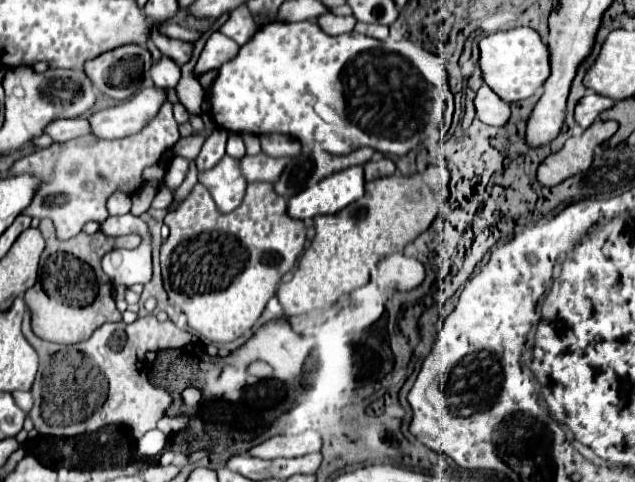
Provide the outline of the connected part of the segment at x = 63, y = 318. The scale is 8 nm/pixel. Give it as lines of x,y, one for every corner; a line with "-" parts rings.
43,219
39,229
47,243
41,255
41,273
37,285
25,291
33,333
45,341
73,345
89,339
89,335
107,321
121,321
121,313
111,297
111,279
101,269
101,255
115,247
137,247
139,237
107,237
97,231
93,235
79,233
69,241
61,241
55,237
55,227
49,219

